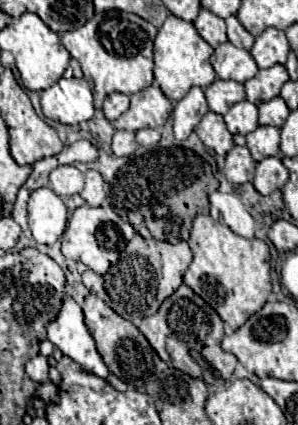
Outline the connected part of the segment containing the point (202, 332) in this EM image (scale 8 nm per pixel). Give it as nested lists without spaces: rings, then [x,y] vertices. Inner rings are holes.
[[[181,285],[171,297],[167,297],[153,317],[145,317],[139,325],[139,331],[147,337],[151,347],[157,351],[157,355],[165,363],[177,369],[183,369],[183,373],[187,373],[189,377],[203,379],[209,385],[217,385],[221,381],[229,381],[233,375],[237,357],[231,353],[223,353],[221,349],[221,339],[225,335],[221,317],[187,285]],[[169,341],[183,343],[187,347],[187,353],[181,353],[181,355],[171,353]],[[175,363],[181,363],[181,365],[175,365]]]

